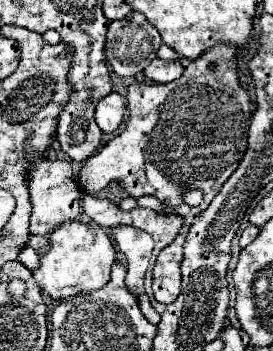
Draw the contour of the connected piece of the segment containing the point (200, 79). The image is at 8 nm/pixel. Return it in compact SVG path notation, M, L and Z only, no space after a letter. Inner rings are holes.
M217 46L217 50L211 50L209 54L203 54L201 58L193 60L181 78L169 82L169 84L131 84L127 88L127 102L129 102L129 120L125 130L109 140L97 154L93 154L89 160L83 162L79 182L89 194L95 194L103 190L109 182L119 182L129 196L141 198L145 194L155 196L169 212L179 214L185 222L177 234L177 238L165 246L155 262L153 268L153 294L155 300L161 304L171 304L177 300L181 290L181 258L183 258L183 240L187 236L187 230L191 228L191 222L197 214L207 210L209 202L217 196L225 180L237 170L245 150L247 150L247 130L251 122L251 110L249 110L249 96L239 86L237 80L237 62L233 58L233 46ZM209 64L217 64L215 70L209 70ZM187 188L195 188L203 192L203 202L199 206L189 206L183 200L183 192Z

